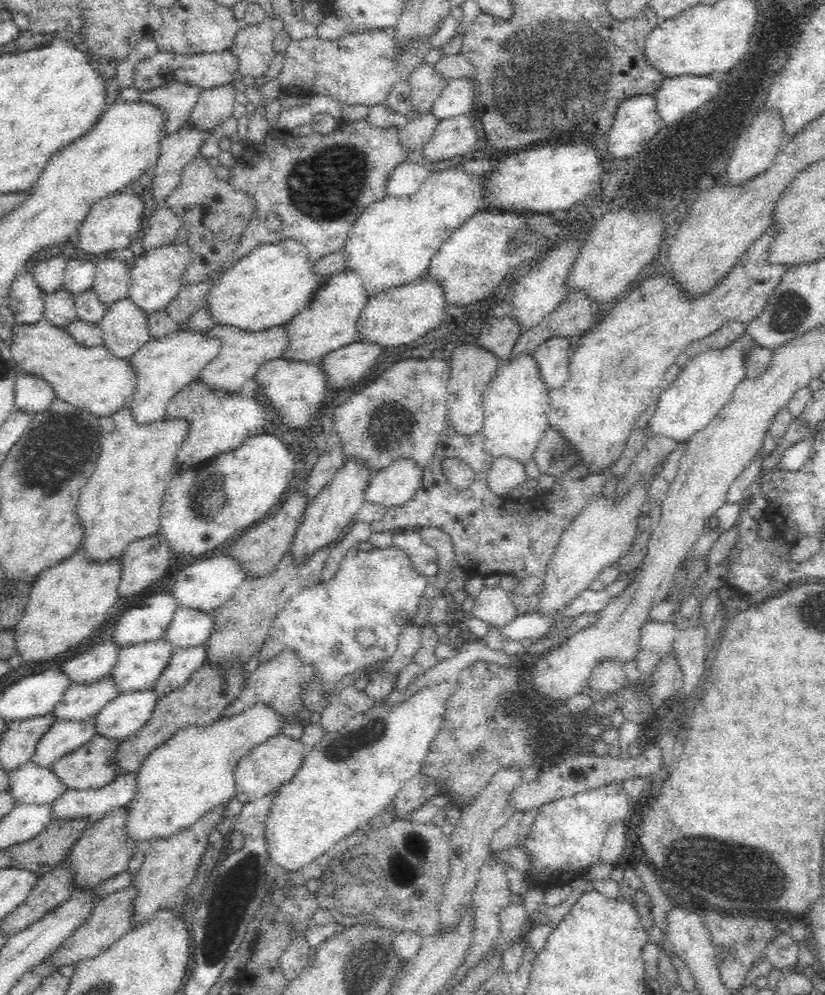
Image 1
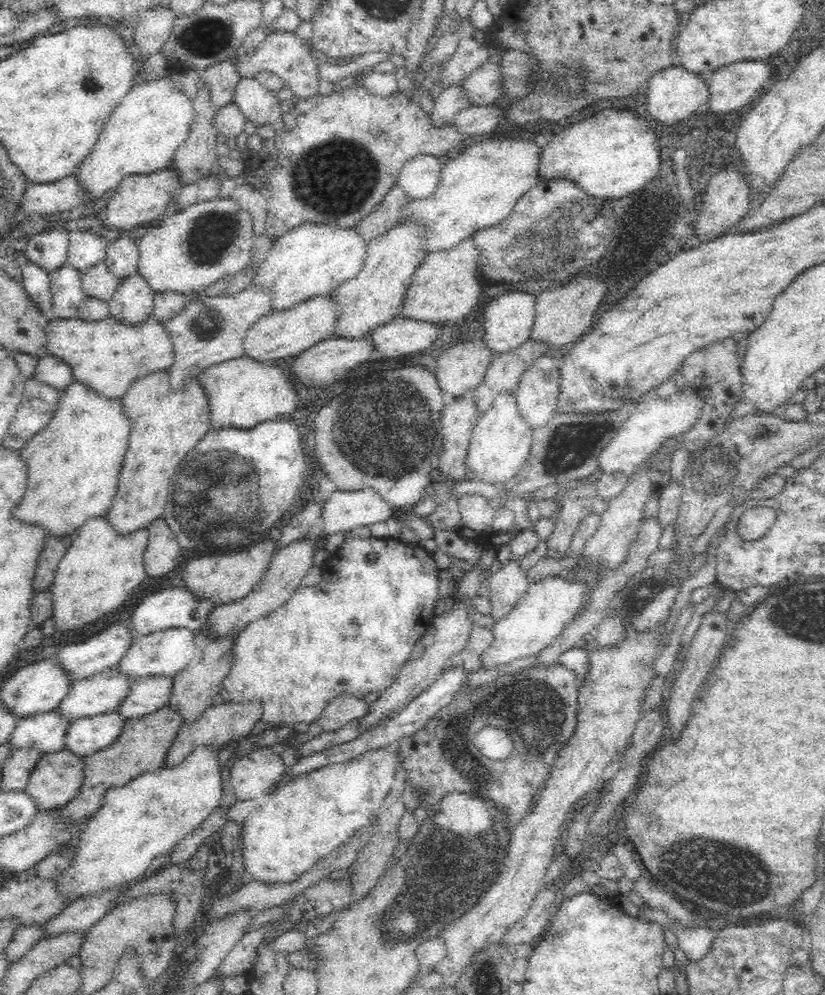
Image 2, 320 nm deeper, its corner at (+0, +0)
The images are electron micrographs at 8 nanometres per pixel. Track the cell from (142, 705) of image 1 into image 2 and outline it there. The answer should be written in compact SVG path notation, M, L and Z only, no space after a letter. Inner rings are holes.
M110 711L73 720L66 734L66 749L86 756L118 740L127 722L120 711Z

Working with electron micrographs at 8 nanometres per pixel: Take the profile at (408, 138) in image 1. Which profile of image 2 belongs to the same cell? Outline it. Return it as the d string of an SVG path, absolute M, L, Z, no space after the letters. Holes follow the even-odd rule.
M460 84L444 88L443 92L435 100L432 112L428 114L431 125L436 128L448 126L448 124L451 124L454 115L467 107L470 107L470 105L468 105L468 101L466 101L466 97L462 93Z

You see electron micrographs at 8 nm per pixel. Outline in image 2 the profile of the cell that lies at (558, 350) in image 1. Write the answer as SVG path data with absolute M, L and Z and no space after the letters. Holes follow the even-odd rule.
M540 356L521 376L516 388L518 407L532 428L545 425L557 412L561 370L552 356Z

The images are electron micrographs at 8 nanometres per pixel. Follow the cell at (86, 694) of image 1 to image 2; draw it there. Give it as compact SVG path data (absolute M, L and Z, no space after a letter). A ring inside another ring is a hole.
M60 709L37 712L21 718L8 741L12 748L40 747L51 753L66 747L66 734L72 722Z

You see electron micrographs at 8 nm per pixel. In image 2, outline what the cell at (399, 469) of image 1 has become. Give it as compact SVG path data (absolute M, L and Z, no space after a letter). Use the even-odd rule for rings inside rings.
M362 487L351 491L336 489L323 505L323 535L348 533L352 528L385 522L398 512L378 489Z

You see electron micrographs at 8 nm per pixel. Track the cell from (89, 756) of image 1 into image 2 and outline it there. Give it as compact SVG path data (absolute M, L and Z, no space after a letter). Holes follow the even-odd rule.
M64 748L38 760L26 790L35 798L38 810L64 807L79 796L83 782L84 756Z

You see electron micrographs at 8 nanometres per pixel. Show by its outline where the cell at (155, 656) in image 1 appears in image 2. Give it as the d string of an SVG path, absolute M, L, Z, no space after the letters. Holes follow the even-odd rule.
M118 666L92 673L92 676L76 679L56 709L72 720L116 711L130 694L131 681L130 675Z

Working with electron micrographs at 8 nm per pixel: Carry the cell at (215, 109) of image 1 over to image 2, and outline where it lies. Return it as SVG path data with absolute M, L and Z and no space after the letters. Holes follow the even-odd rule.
M241 78L240 82L234 88L234 98L231 102L243 114L247 120L251 120L254 125L264 123L274 123L278 118L282 118L282 110L280 109L280 100L274 96L275 92L267 90L258 83L255 78Z

